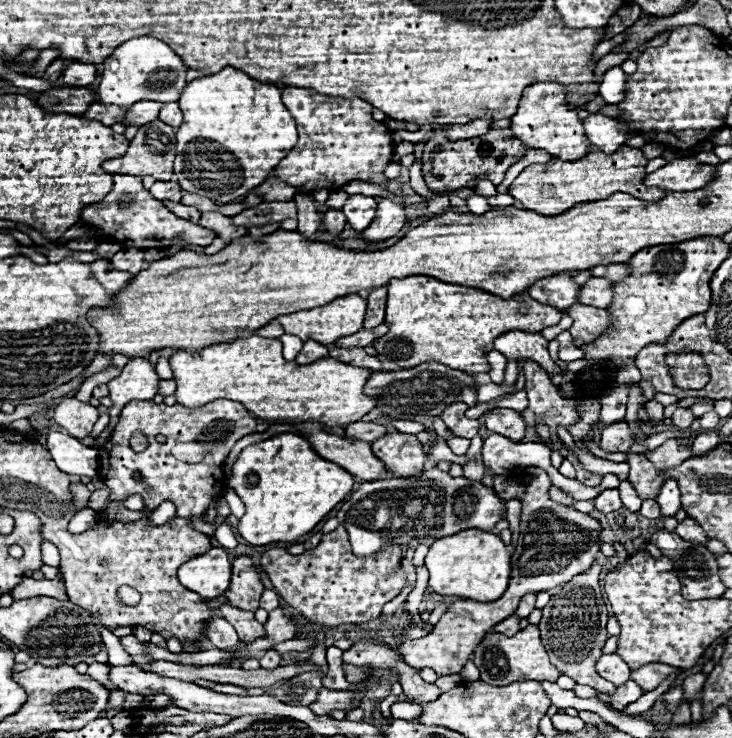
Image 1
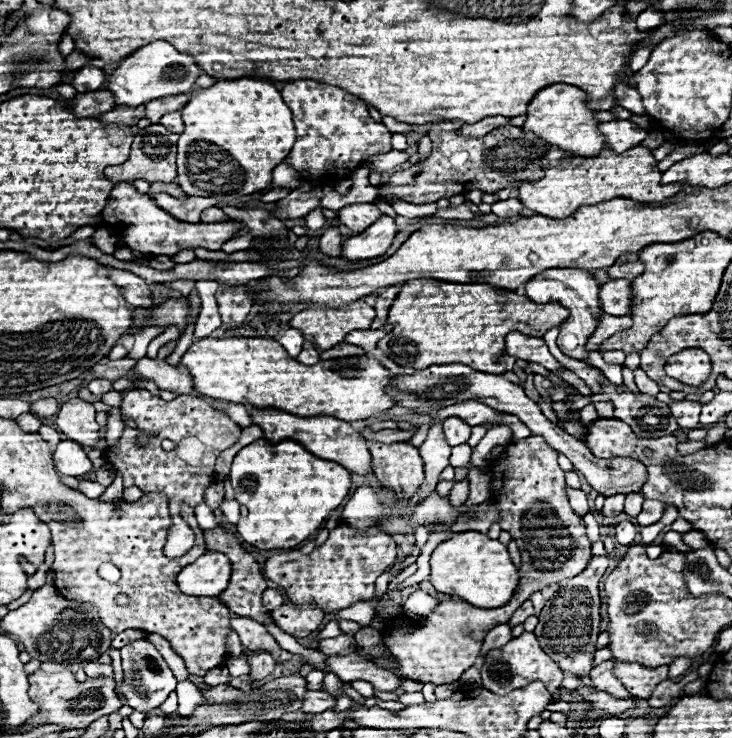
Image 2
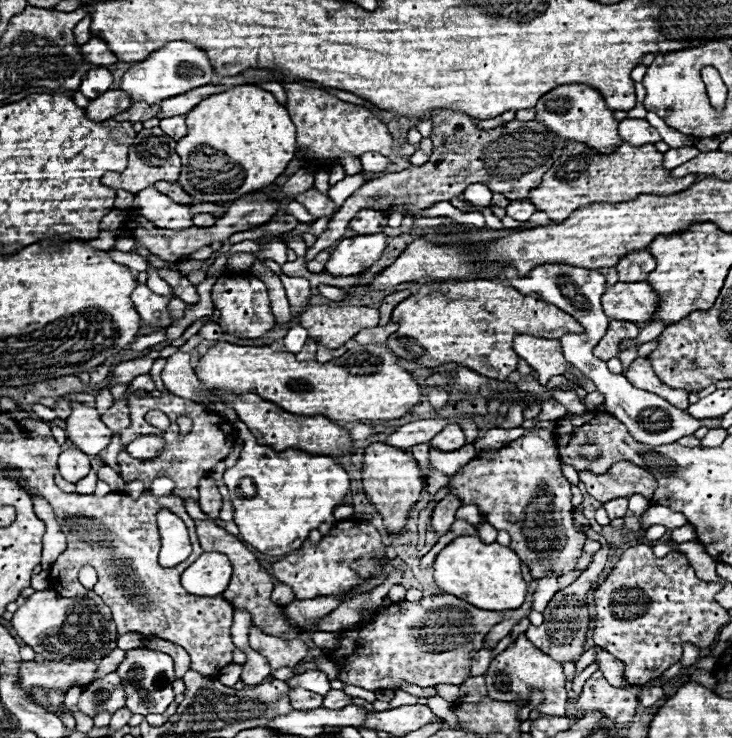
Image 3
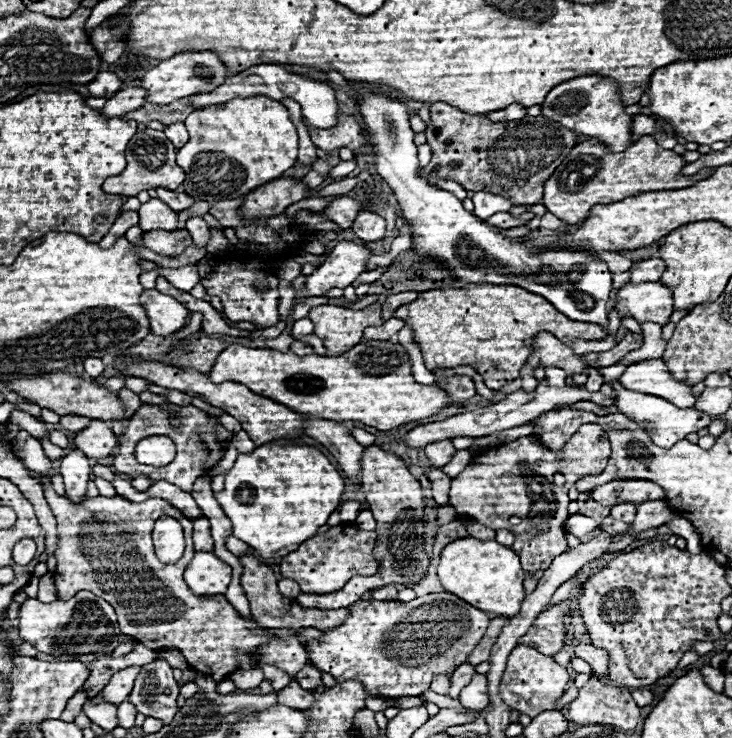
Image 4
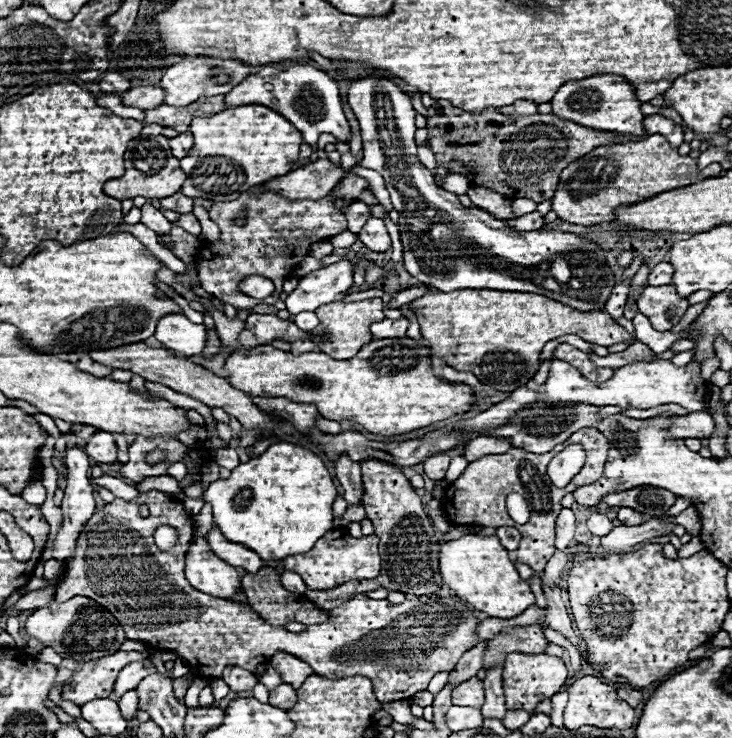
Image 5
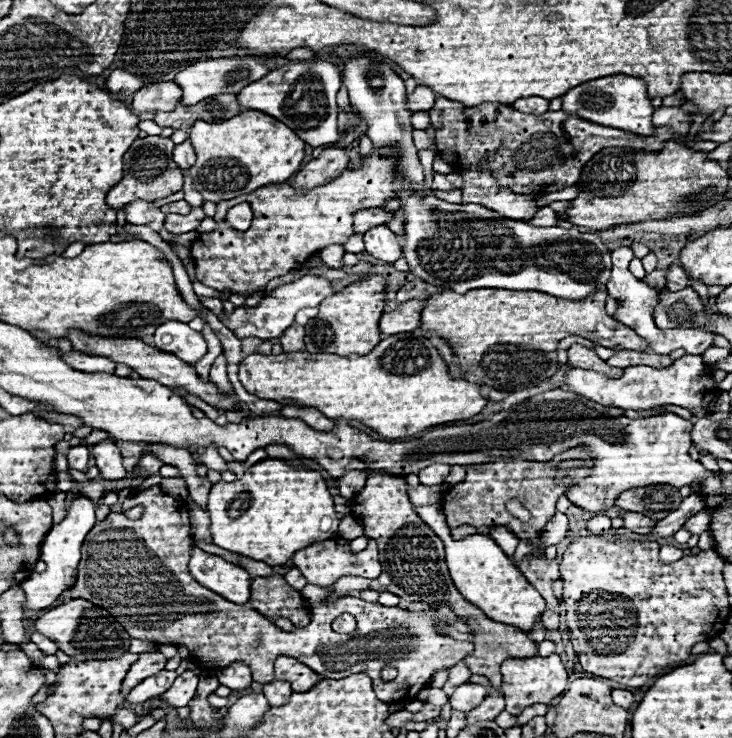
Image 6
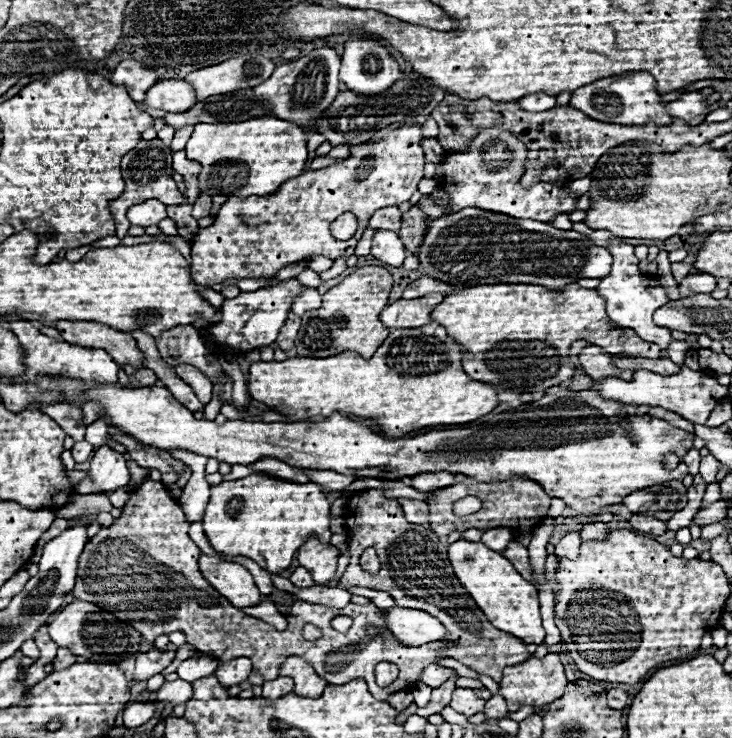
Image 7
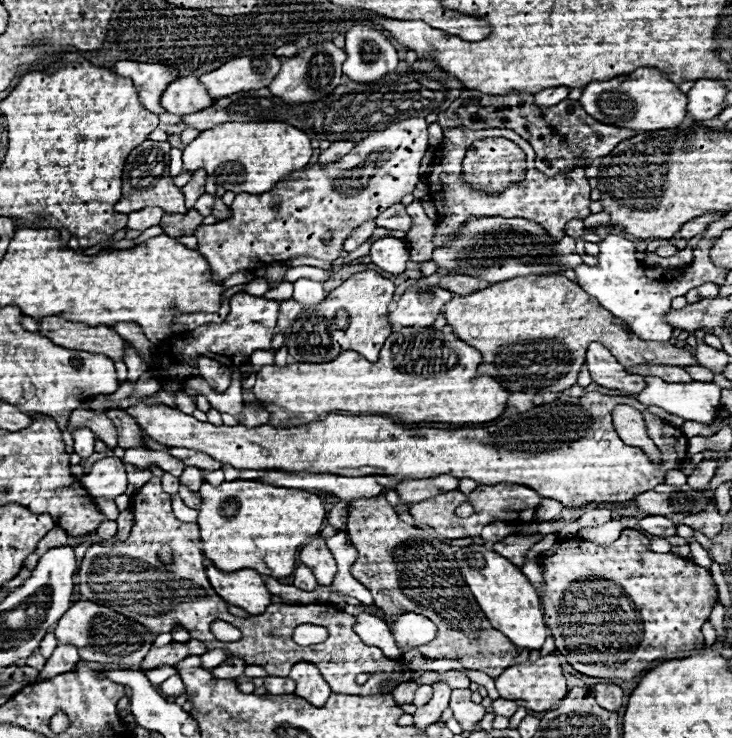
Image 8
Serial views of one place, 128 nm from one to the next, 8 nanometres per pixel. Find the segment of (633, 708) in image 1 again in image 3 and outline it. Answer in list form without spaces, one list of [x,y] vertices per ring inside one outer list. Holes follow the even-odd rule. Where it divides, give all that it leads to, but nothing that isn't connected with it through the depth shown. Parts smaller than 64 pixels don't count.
[[[685,643],[683,646],[683,654],[680,662],[683,668],[693,665],[700,658],[701,650],[691,643]]]

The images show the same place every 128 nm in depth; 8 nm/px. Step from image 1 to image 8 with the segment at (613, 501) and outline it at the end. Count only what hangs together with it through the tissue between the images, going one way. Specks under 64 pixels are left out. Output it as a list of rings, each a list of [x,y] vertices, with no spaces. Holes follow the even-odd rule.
[[[646,516],[640,520],[640,528],[646,534],[658,536],[658,538],[668,538],[668,536],[676,536],[676,524],[664,516]]]

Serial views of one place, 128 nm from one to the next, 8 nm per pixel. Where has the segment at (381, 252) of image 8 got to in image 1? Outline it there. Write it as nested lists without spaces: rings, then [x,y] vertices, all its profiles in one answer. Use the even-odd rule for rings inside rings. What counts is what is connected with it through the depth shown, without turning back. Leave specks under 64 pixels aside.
[[[356,194],[356,196],[350,196],[342,208],[344,216],[346,216],[346,222],[356,230],[356,232],[362,232],[364,228],[368,228],[368,224],[374,220],[374,214],[376,214],[376,200],[370,198],[370,196],[362,196],[362,194]]]

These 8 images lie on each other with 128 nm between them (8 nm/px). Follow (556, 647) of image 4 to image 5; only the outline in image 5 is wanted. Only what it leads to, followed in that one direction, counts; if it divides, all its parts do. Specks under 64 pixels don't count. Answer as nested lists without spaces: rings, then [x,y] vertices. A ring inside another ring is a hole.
[[[540,624],[504,628],[502,634],[496,634],[492,640],[486,640],[484,670],[498,666],[502,658],[512,652],[544,652],[546,644],[548,640],[544,638]]]

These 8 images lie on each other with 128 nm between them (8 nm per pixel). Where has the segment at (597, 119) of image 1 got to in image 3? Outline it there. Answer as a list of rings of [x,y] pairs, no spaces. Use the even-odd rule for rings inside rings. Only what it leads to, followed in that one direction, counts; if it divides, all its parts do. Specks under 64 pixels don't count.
[[[624,118],[618,124],[620,138],[624,142],[630,142],[632,146],[644,146],[644,144],[656,144],[662,140],[658,130],[650,126],[644,118]]]

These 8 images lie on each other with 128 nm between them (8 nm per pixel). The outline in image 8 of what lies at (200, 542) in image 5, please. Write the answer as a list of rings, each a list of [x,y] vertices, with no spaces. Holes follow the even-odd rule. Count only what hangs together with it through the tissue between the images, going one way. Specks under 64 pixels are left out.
[[[214,566],[206,568],[208,580],[218,596],[222,596],[228,604],[240,606],[248,614],[264,614],[270,606],[272,594],[268,592],[262,576],[254,570],[240,572],[220,572]]]

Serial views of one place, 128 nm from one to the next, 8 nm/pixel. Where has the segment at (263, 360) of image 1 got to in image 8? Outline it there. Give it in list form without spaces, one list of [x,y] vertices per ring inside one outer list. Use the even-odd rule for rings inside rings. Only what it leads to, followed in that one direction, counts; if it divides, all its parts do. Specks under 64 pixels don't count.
[[[402,328],[392,332],[382,346],[380,360],[368,362],[358,352],[346,350],[336,360],[326,364],[290,364],[290,366],[262,366],[256,374],[254,396],[264,404],[274,404],[292,412],[372,412],[386,414],[396,422],[446,422],[446,424],[480,424],[496,420],[508,408],[508,390],[492,376],[478,374],[482,354],[464,344],[454,332],[438,332],[434,328]]]

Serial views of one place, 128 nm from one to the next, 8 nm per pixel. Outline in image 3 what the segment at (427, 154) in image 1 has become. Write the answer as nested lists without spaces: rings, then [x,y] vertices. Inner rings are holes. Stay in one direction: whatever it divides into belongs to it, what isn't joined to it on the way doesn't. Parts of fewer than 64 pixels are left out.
[[[440,110],[432,112],[432,124],[434,128],[430,140],[434,142],[434,150],[430,160],[424,166],[412,166],[402,172],[386,174],[358,188],[332,216],[328,228],[318,236],[316,244],[308,248],[306,260],[312,260],[318,252],[344,238],[348,220],[352,220],[360,208],[376,208],[382,212],[418,212],[436,202],[460,196],[466,186],[476,182],[486,184],[492,192],[504,194],[508,200],[526,200],[528,192],[540,186],[542,174],[560,158],[562,148],[566,146],[564,138],[548,132],[548,128],[544,128],[538,120],[514,120],[496,130],[480,132],[480,128],[476,128],[476,120],[464,112]]]

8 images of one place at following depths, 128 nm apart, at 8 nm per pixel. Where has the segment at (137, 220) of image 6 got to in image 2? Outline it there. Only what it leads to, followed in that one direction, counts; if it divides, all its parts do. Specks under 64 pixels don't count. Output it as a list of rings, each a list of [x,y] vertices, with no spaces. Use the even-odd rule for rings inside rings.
[[[148,192],[148,194],[152,196],[152,200],[156,200],[156,204],[160,204],[160,208],[164,208],[164,212],[168,212],[170,216],[176,216],[176,220],[184,220],[188,224],[200,222],[200,214],[206,208],[218,204],[216,200],[210,200],[210,198],[188,196],[186,200],[178,200],[164,192]]]

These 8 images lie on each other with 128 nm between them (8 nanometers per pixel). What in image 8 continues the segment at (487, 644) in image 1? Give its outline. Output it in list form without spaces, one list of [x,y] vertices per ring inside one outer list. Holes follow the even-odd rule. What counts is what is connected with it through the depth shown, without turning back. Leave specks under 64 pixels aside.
[[[548,654],[538,658],[536,662],[526,662],[526,664],[516,664],[506,668],[498,678],[496,678],[496,688],[502,698],[518,702],[518,706],[524,706],[534,712],[546,712],[550,710],[558,700],[562,700],[568,694],[566,688],[566,678],[562,676],[562,662],[558,654]]]

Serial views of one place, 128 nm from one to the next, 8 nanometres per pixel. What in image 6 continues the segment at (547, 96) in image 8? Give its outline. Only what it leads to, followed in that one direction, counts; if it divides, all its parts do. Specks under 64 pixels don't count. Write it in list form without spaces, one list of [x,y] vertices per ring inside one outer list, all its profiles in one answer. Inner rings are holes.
[[[530,96],[528,100],[516,100],[516,104],[512,104],[514,110],[520,110],[524,114],[544,114],[548,112],[550,102],[548,100],[540,100],[540,96]]]

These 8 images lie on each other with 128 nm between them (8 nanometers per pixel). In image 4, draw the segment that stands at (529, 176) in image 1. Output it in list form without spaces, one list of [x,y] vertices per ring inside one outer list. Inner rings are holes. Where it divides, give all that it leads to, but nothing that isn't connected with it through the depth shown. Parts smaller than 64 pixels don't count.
[[[644,136],[638,142],[630,144],[624,152],[612,152],[608,148],[604,148],[604,144],[600,144],[598,140],[584,140],[578,146],[572,148],[572,152],[568,154],[568,158],[556,168],[556,172],[548,178],[548,182],[544,184],[544,206],[548,208],[548,212],[552,212],[554,216],[558,216],[560,220],[564,220],[566,224],[574,226],[580,224],[586,216],[590,216],[590,208],[596,204],[612,204],[612,202],[620,202],[628,196],[636,196],[640,192],[656,192],[656,190],[666,190],[666,188],[684,188],[684,186],[692,186],[700,180],[706,180],[708,176],[712,176],[712,172],[716,168],[704,168],[694,176],[684,176],[681,169],[684,168],[684,160],[682,156],[674,154],[672,150],[664,150],[656,144],[656,140],[652,136]]]

